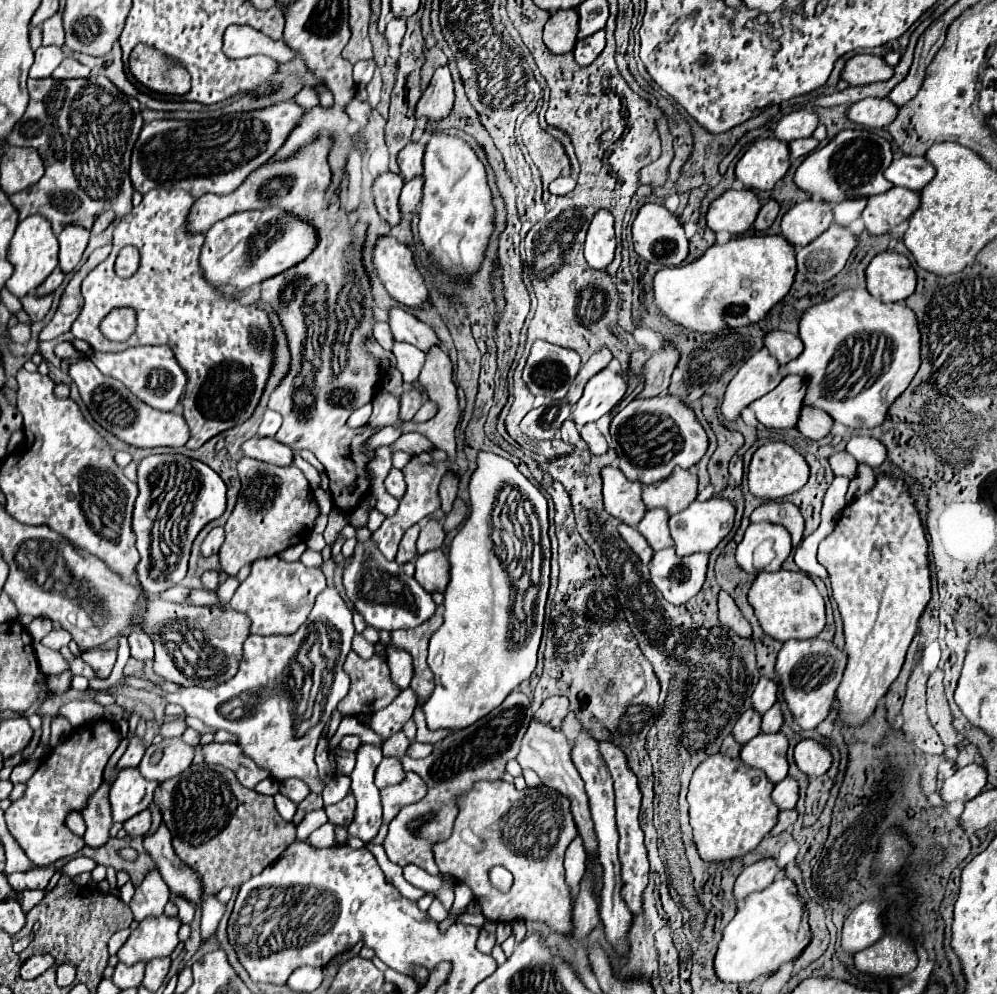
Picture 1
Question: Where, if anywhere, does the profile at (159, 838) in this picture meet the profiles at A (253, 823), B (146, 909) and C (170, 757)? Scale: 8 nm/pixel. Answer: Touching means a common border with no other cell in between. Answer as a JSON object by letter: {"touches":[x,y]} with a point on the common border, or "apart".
{"A":{"touches":[182,860]},"B":{"touches":[164,880]},"C":"apart"}

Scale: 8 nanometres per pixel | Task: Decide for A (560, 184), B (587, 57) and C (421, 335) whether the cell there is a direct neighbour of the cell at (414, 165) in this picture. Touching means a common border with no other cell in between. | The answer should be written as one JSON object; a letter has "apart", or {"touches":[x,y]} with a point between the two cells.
{"A":"apart","B":"apart","C":"apart"}

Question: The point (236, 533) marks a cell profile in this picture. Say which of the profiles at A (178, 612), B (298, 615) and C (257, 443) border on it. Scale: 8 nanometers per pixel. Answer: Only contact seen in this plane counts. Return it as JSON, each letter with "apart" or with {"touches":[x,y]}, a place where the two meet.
{"A":"apart","B":{"touches":[264,557]},"C":{"touches":[267,462]}}

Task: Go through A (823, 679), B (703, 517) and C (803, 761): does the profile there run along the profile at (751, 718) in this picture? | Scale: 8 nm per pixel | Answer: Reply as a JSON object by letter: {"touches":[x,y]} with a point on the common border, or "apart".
{"A":"apart","B":"apart","C":"apart"}

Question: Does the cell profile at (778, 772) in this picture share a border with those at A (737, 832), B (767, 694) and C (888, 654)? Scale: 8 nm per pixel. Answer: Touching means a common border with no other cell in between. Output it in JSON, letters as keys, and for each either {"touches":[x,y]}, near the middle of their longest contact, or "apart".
{"A":{"touches":[757,768]},"B":"apart","C":"apart"}

